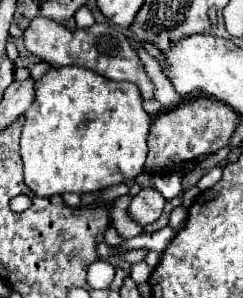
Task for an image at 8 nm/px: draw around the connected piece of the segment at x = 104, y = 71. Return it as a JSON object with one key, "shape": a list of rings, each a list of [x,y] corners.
{"shape":[[[38,16],[28,24],[28,28],[24,28],[24,46],[30,54],[42,58],[52,68],[82,66],[82,68],[94,70],[110,80],[134,82],[146,100],[152,98],[154,86],[152,86],[150,78],[146,76],[136,50],[132,48],[130,40],[120,30],[116,30],[112,24],[92,24],[90,28],[70,30],[52,18]]]}

